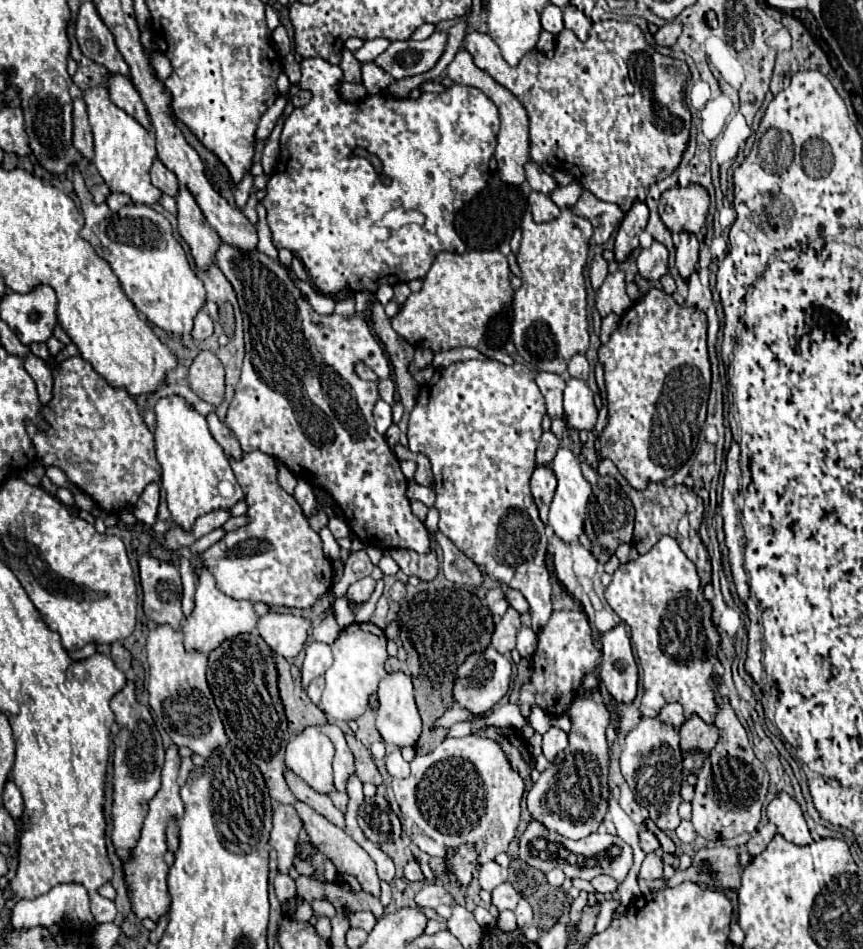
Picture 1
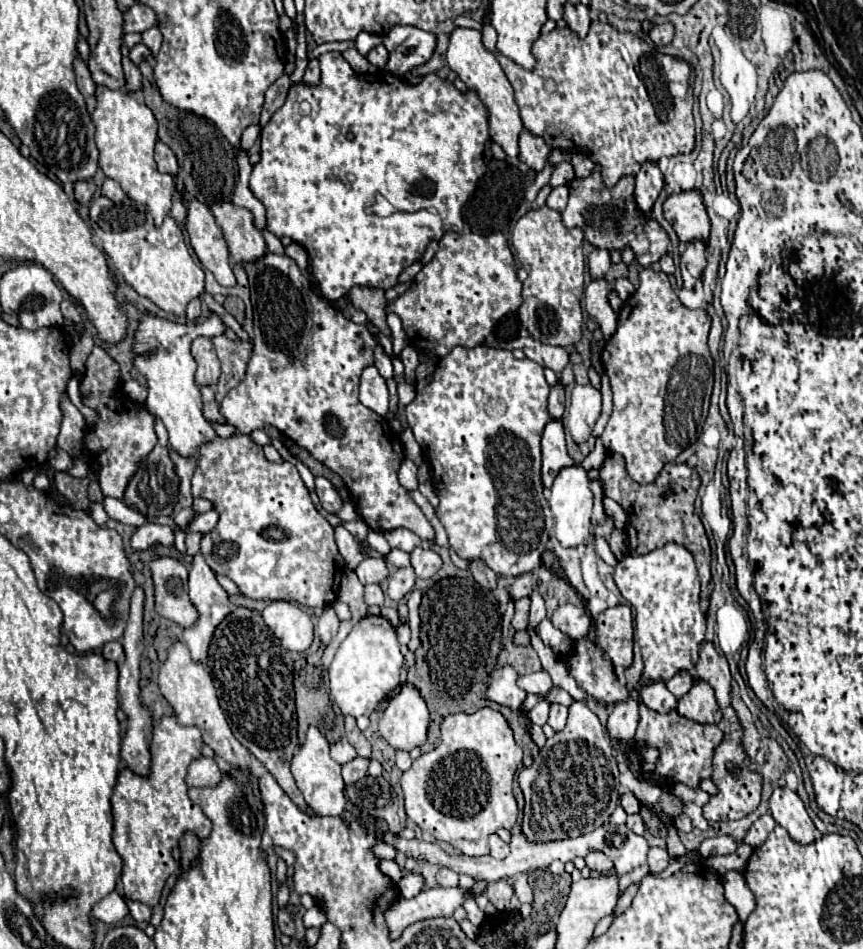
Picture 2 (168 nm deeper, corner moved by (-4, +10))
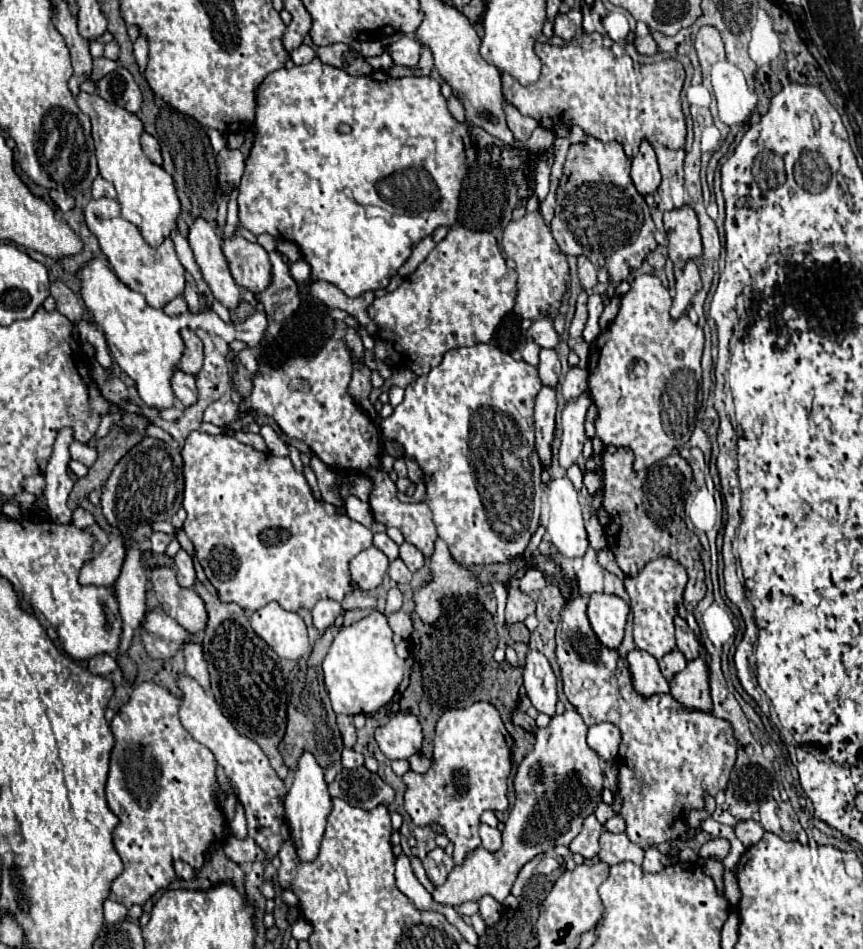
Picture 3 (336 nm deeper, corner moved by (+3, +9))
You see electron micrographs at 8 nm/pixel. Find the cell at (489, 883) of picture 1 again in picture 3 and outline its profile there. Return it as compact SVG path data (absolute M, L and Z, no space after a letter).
M486 824L480 826L480 838L482 838L482 848L486 848L488 852L496 852L502 846L502 836L498 832L498 828L490 828Z

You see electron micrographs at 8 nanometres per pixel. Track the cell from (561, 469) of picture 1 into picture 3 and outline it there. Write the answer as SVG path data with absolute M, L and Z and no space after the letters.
M566 476L550 480L546 488L546 496L550 506L550 522L546 532L550 536L550 542L564 556L570 558L584 556L588 548L588 540L586 540L582 508L574 484Z

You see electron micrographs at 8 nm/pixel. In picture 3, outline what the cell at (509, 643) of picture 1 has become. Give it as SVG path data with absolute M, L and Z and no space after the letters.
M516 586L508 588L508 604L506 604L506 624L524 622L526 616L534 614L534 600L520 592Z

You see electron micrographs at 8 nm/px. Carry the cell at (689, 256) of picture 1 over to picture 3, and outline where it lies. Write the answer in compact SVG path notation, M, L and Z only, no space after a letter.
M688 260L686 266L682 268L680 276L676 278L676 296L674 296L674 304L672 304L672 318L678 318L692 302L694 294L702 288L700 276L698 276L698 266L694 260Z

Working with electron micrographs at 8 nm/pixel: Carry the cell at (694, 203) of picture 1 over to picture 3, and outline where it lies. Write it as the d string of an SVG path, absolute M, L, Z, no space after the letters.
M690 206L674 208L664 214L664 228L668 232L668 250L674 268L682 268L686 260L702 256L702 240L698 232L698 216Z

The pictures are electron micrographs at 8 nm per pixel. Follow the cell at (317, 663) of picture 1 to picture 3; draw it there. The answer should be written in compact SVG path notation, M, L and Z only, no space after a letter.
M320 600L312 608L312 618L314 618L316 630L324 632L326 628L330 628L340 612L342 612L342 608L340 608L340 604L336 600Z

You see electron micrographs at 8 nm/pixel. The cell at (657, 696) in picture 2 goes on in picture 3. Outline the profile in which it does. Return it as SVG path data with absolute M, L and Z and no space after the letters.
M632 650L626 660L636 694L640 694L642 698L668 694L668 682L662 678L658 662L656 658L652 658L652 654L644 654L644 650Z

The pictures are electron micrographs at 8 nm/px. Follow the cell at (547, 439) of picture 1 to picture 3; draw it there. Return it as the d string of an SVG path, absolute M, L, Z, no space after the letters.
M540 350L540 380L544 386L556 388L558 386L558 374L560 374L560 360L554 350Z

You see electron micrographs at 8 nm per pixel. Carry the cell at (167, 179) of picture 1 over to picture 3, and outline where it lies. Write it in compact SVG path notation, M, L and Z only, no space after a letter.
M142 134L142 150L148 156L150 162L154 162L156 166L162 166L162 156L160 156L160 146L156 142L156 138L152 138L150 134Z

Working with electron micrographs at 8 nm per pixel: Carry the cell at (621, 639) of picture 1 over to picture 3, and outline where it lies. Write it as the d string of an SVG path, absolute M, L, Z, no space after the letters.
M608 594L590 596L588 618L600 644L604 644L610 650L620 648L629 612L629 605L618 596Z

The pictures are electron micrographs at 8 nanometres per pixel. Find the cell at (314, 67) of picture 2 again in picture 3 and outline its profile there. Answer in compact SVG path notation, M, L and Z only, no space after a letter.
M300 46L300 48L296 48L292 54L290 54L290 58L294 60L294 64L296 66L302 66L302 64L308 64L312 58L316 56L316 52L310 48L310 46Z

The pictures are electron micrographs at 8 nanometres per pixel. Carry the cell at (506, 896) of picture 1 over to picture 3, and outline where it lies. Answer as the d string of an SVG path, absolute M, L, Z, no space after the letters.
M482 896L482 898L478 900L478 904L480 904L480 914L482 914L482 918L486 920L486 924L488 924L488 926L496 924L498 918L500 918L500 904L498 904L492 896Z

